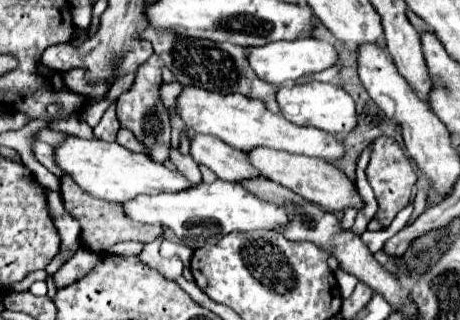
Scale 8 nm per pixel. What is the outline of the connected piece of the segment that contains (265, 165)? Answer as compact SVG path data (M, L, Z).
M257 147L249 153L245 153L249 157L249 161L253 161L253 167L267 179L299 193L303 199L323 207L325 211L343 211L345 207L363 207L363 201L353 185L353 181L349 181L345 177L345 173L341 173L337 167L333 167L329 161L323 159L313 159L313 157L305 157L305 155L293 155L293 153L281 153L275 149L265 149L265 147Z

